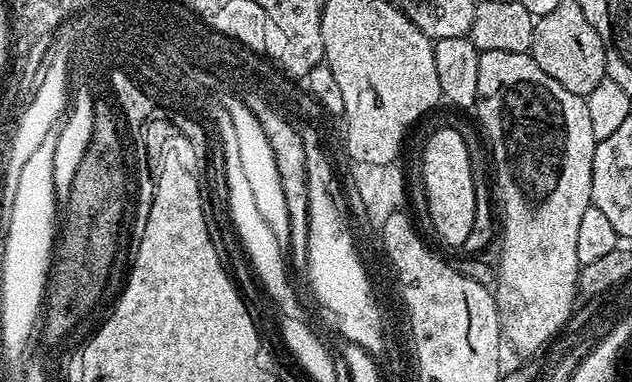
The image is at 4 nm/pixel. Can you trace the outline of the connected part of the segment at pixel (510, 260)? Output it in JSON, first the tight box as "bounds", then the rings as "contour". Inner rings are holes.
{"bounds":[475,51,598,348],"contour":[[[484,51],[479,60],[479,88],[477,89],[477,105],[475,114],[481,117],[480,129],[487,139],[487,146],[493,149],[493,178],[491,177],[491,193],[495,203],[495,218],[499,223],[499,246],[501,242],[501,255],[495,258],[497,271],[497,285],[495,297],[497,300],[497,314],[501,318],[502,334],[509,330],[507,338],[513,338],[511,342],[528,348],[544,342],[549,334],[561,325],[561,321],[569,311],[570,298],[579,294],[579,279],[581,276],[581,261],[577,245],[579,244],[579,224],[583,221],[583,214],[591,204],[591,168],[598,138],[591,128],[591,112],[587,112],[587,104],[582,95],[575,92],[567,92],[559,80],[551,80],[539,64],[529,54],[516,54],[515,52],[491,52]]]}

